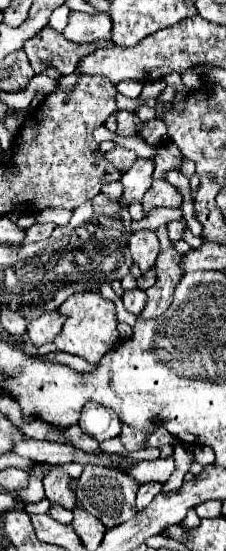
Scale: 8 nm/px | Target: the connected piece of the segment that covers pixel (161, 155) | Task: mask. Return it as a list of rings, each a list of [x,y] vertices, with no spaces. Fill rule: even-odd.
[[[161,140],[159,144],[153,146],[157,150],[153,164],[155,164],[155,172],[153,172],[153,178],[165,178],[165,174],[169,170],[179,170],[181,164],[183,164],[183,154],[179,152],[177,144],[171,144],[171,140]]]

